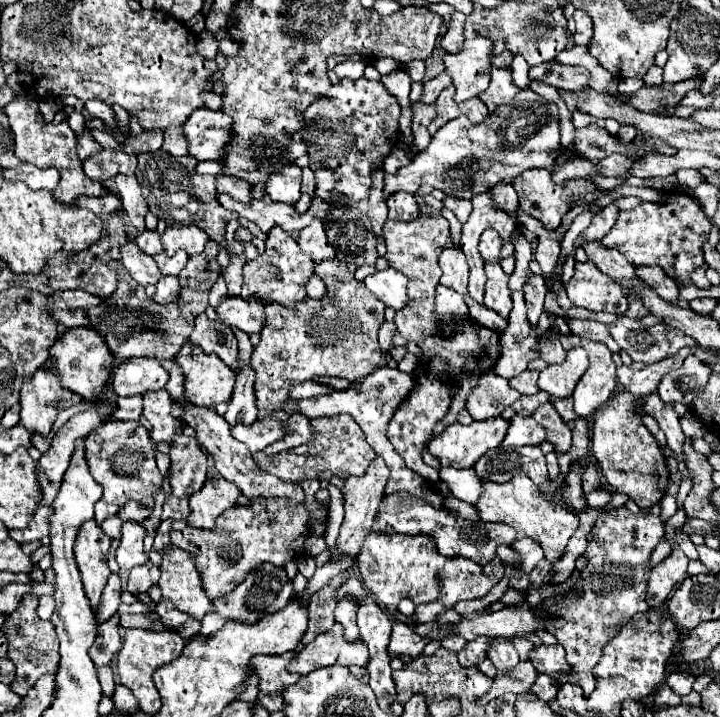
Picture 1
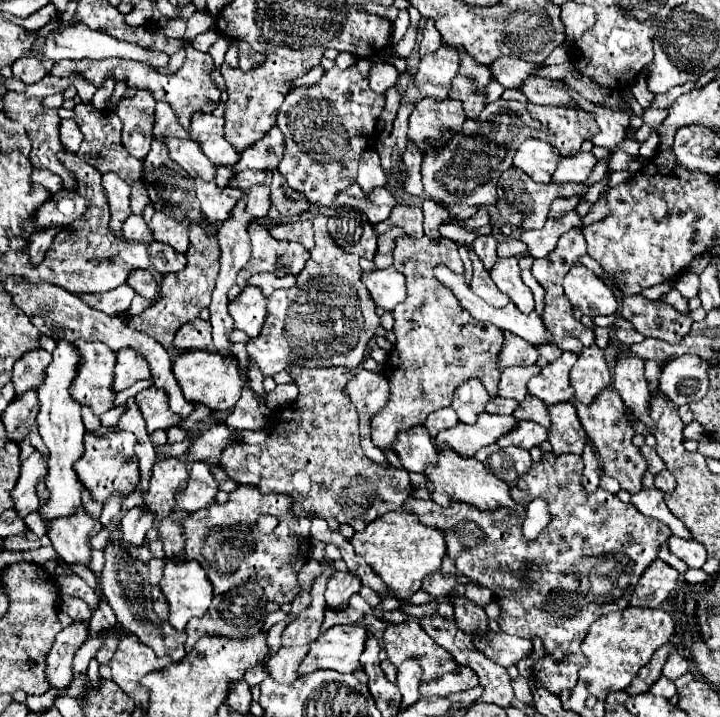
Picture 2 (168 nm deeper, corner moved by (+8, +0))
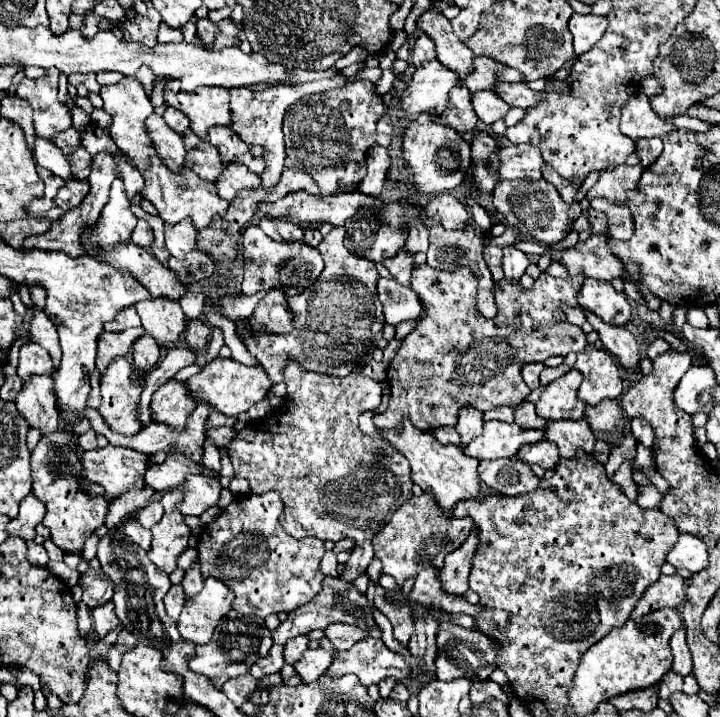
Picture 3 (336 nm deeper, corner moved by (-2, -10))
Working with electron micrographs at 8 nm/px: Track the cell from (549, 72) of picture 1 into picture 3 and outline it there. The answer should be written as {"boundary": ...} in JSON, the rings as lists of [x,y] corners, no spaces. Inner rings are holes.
{"boundary":[[[475,59],[475,71],[461,83],[465,85],[469,91],[479,91],[479,89],[491,89],[491,87],[497,87],[499,79],[497,79],[497,71],[499,69],[505,69],[507,65],[503,63],[495,63],[493,59]]]}

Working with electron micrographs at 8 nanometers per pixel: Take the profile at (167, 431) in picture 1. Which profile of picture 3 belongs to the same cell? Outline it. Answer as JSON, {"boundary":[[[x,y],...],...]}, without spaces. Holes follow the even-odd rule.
{"boundary":[[[171,379],[155,391],[151,401],[151,417],[153,421],[165,423],[175,431],[183,431],[195,407],[197,403],[191,397],[187,397],[187,387]]]}

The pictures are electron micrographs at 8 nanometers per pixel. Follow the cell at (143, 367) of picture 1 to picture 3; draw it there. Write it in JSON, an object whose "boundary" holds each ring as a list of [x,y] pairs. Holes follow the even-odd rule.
{"boundary":[[[143,335],[133,343],[133,381],[139,381],[159,363],[159,345],[151,335]]]}

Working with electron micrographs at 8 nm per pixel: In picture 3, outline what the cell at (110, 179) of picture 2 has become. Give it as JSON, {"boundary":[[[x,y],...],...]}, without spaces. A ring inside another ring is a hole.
{"boundary":[[[115,179],[111,185],[111,197],[95,223],[91,243],[97,243],[99,247],[113,247],[119,243],[127,243],[135,225],[137,217],[131,211],[125,185],[121,179]]]}

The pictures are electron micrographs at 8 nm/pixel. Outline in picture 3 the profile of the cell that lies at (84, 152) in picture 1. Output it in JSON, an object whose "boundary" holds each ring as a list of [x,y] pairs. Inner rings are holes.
{"boundary":[[[71,127],[69,131],[63,131],[63,133],[59,133],[55,139],[53,139],[55,143],[57,143],[57,147],[65,153],[65,155],[71,155],[77,147],[79,147],[79,143],[81,143],[81,139],[79,139],[79,133]]]}

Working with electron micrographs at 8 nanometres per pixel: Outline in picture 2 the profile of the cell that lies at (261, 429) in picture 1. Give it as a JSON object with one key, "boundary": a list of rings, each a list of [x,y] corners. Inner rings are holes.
{"boundary":[[[213,425],[203,431],[197,441],[187,449],[187,461],[203,461],[203,463],[217,463],[221,451],[235,439],[237,431],[229,429],[227,425]]]}

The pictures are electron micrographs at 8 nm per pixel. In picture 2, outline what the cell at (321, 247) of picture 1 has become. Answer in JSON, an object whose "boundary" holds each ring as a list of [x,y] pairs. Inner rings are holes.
{"boundary":[[[281,221],[273,227],[269,227],[269,233],[275,237],[275,239],[281,239],[281,241],[299,241],[303,243],[307,249],[311,249],[315,243],[313,243],[313,223],[311,221]]]}

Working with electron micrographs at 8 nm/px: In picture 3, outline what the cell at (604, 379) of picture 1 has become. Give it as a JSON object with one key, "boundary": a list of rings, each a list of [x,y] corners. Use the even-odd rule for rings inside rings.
{"boundary":[[[589,345],[587,351],[577,357],[577,369],[583,373],[577,397],[587,405],[597,405],[607,397],[615,399],[621,395],[623,383],[611,353]]]}

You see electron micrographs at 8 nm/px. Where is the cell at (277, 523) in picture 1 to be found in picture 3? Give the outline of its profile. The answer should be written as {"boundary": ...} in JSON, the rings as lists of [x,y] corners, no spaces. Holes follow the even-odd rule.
{"boundary":[[[279,493],[247,495],[235,499],[201,531],[197,545],[201,575],[223,581],[235,593],[233,609],[241,615],[267,617],[279,611],[293,611],[321,591],[319,561],[325,551],[323,541],[311,537],[293,539],[279,525],[281,515],[283,501]]]}

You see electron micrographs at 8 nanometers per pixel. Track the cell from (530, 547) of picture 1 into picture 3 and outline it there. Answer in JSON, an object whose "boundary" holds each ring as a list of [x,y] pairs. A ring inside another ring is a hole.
{"boundary":[[[585,419],[549,421],[545,429],[545,439],[553,441],[559,447],[559,455],[563,459],[575,459],[577,451],[593,453],[595,445],[595,437]]]}

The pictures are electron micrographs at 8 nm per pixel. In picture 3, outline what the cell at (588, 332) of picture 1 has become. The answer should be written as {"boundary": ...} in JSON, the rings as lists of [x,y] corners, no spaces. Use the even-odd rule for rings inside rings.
{"boundary":[[[427,263],[413,267],[411,287],[423,301],[425,315],[417,319],[415,329],[403,339],[395,359],[389,365],[387,381],[391,389],[391,401],[385,413],[373,417],[375,427],[399,431],[403,425],[403,417],[409,417],[413,427],[417,427],[419,431],[431,431],[443,425],[455,425],[459,409],[467,403],[481,411],[489,411],[501,405],[517,407],[519,403],[523,403],[523,399],[531,393],[531,389],[517,389],[517,385],[525,385],[521,377],[523,363],[545,361],[549,357],[567,355],[569,351],[583,353],[589,345],[587,335],[583,333],[581,327],[569,321],[561,323],[555,319],[555,311],[561,309],[561,305],[569,305],[569,307],[579,305],[575,295],[579,287],[583,285],[583,277],[585,275],[555,279],[547,273],[541,273],[533,289],[511,287],[507,279],[497,281],[495,303],[499,307],[499,315],[489,321],[477,309],[477,277],[471,271],[471,267],[459,267],[457,271],[437,271],[429,267]]]}

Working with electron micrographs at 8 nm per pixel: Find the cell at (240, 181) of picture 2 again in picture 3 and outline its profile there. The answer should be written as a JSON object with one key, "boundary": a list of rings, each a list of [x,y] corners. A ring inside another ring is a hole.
{"boundary":[[[225,165],[223,175],[219,177],[219,181],[215,185],[223,199],[233,201],[241,189],[257,189],[261,179],[257,183],[255,183],[255,179],[259,179],[259,177],[249,173],[243,165]]]}

